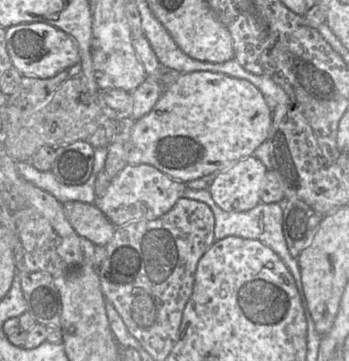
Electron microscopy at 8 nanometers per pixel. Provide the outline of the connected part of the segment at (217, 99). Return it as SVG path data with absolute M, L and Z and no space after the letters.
M143 35L132 39L132 46L149 77L158 78L162 94L152 110L135 121L131 131L128 164L152 165L170 178L188 183L212 173L220 173L238 161L253 155L268 139L273 111L259 89L248 80L223 73L195 71L179 73L161 66L149 41Z

